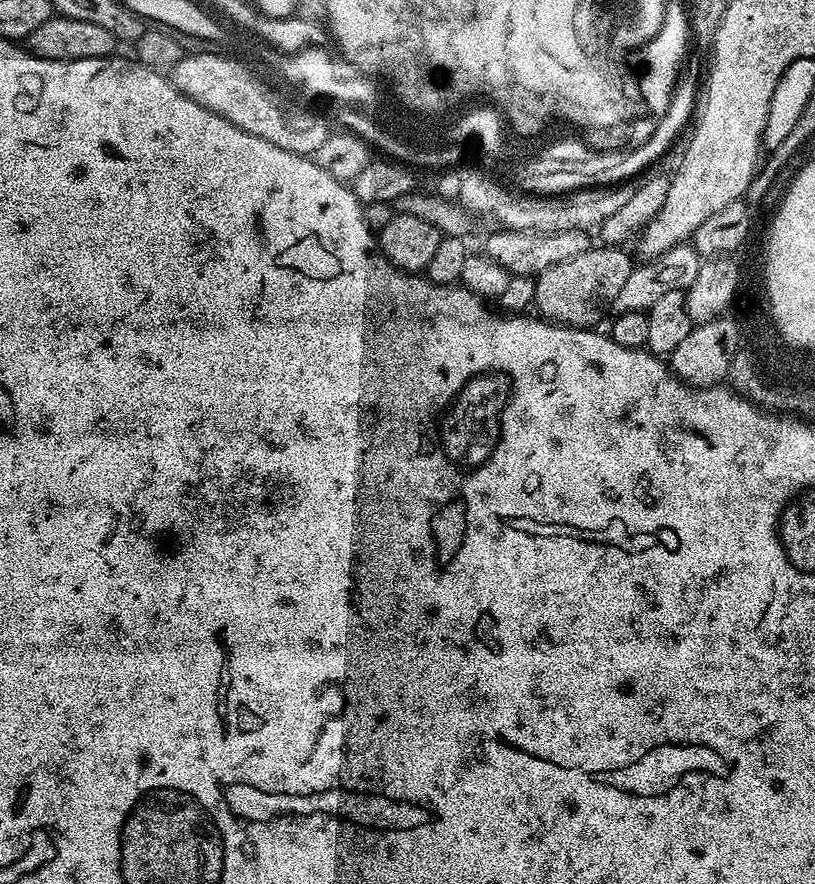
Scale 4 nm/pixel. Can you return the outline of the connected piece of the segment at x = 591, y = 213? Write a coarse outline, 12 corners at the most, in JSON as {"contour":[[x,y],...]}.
{"contour":[[483,173],[459,203],[501,229],[599,229],[632,182],[523,195]]}

